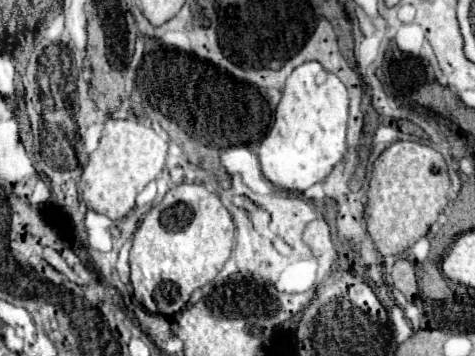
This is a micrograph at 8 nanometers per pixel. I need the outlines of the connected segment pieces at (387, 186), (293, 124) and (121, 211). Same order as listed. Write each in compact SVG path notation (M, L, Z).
M394 142L378 160L378 200L366 212L368 234L382 256L400 256L424 238L448 202L450 178L440 152L420 142Z
M318 62L298 66L286 80L274 126L258 150L266 180L284 192L304 192L322 182L346 154L346 120L348 92L338 76L324 70Z
M136 118L108 120L102 130L100 146L90 156L82 174L82 200L86 208L112 220L124 218L134 208L138 192L164 170L166 152L168 140L156 134L150 126L140 124Z

